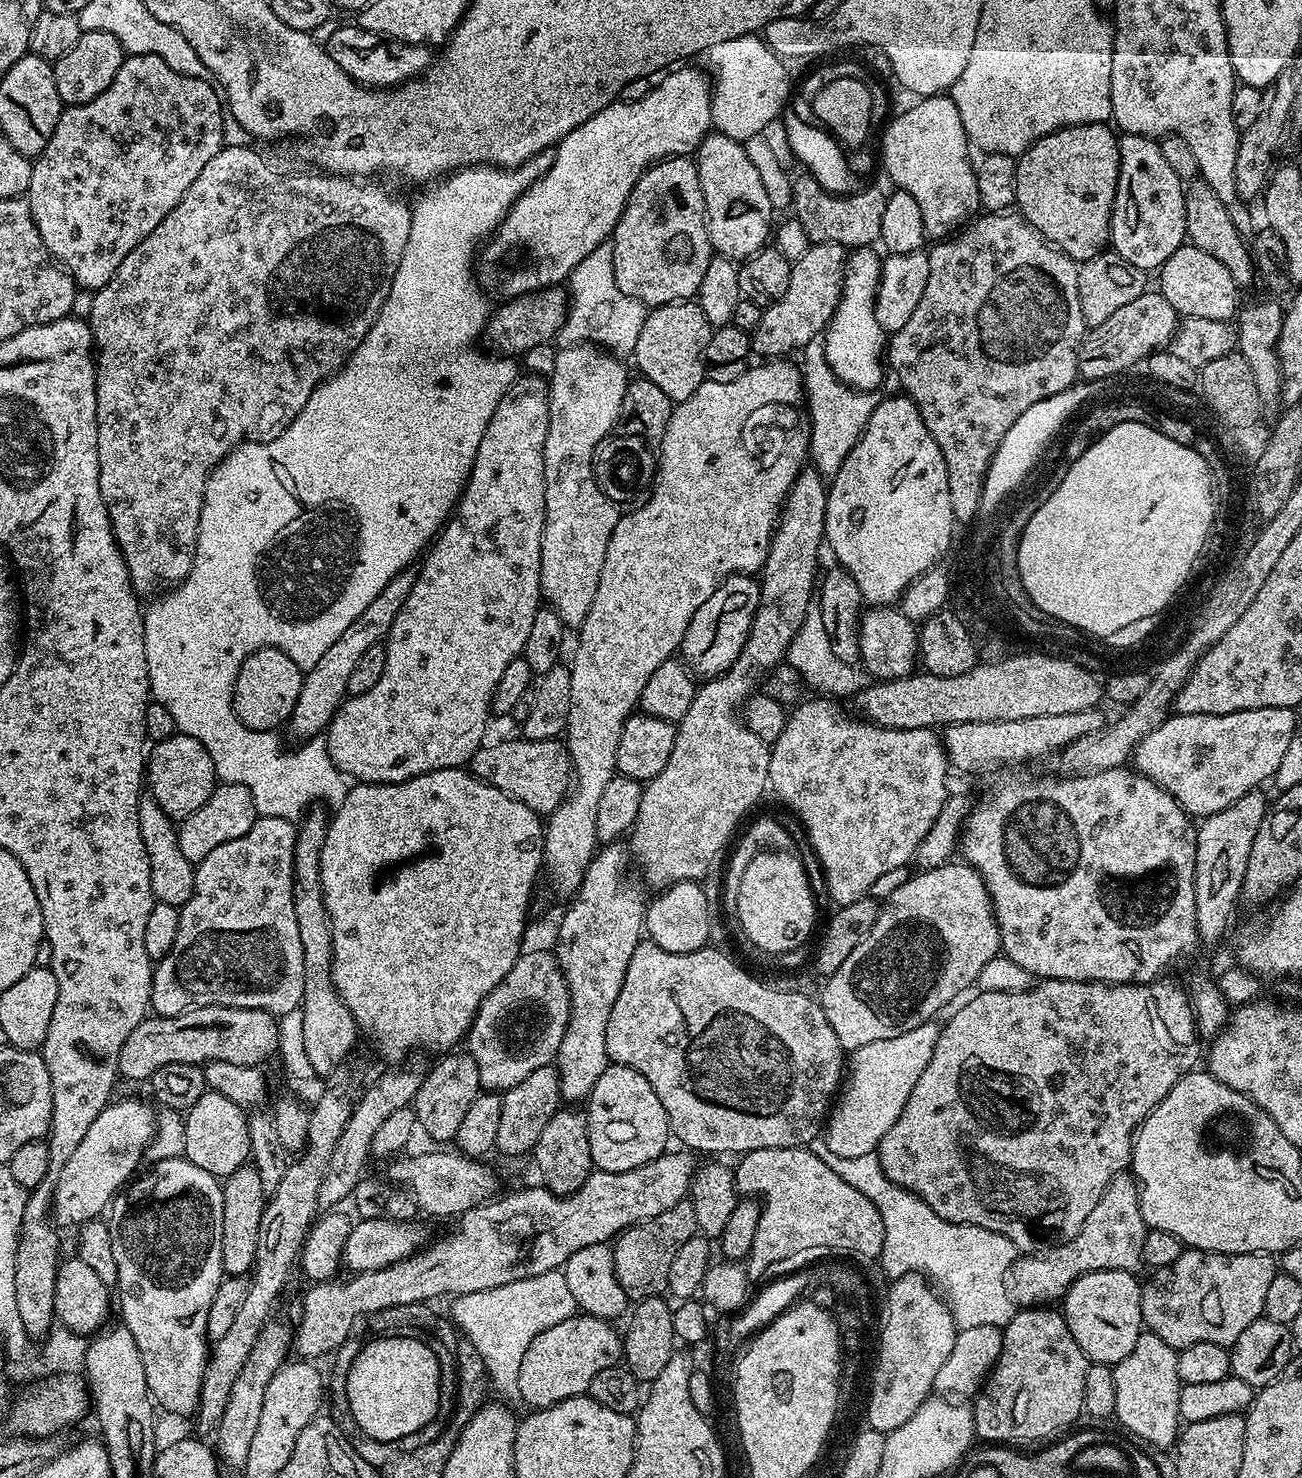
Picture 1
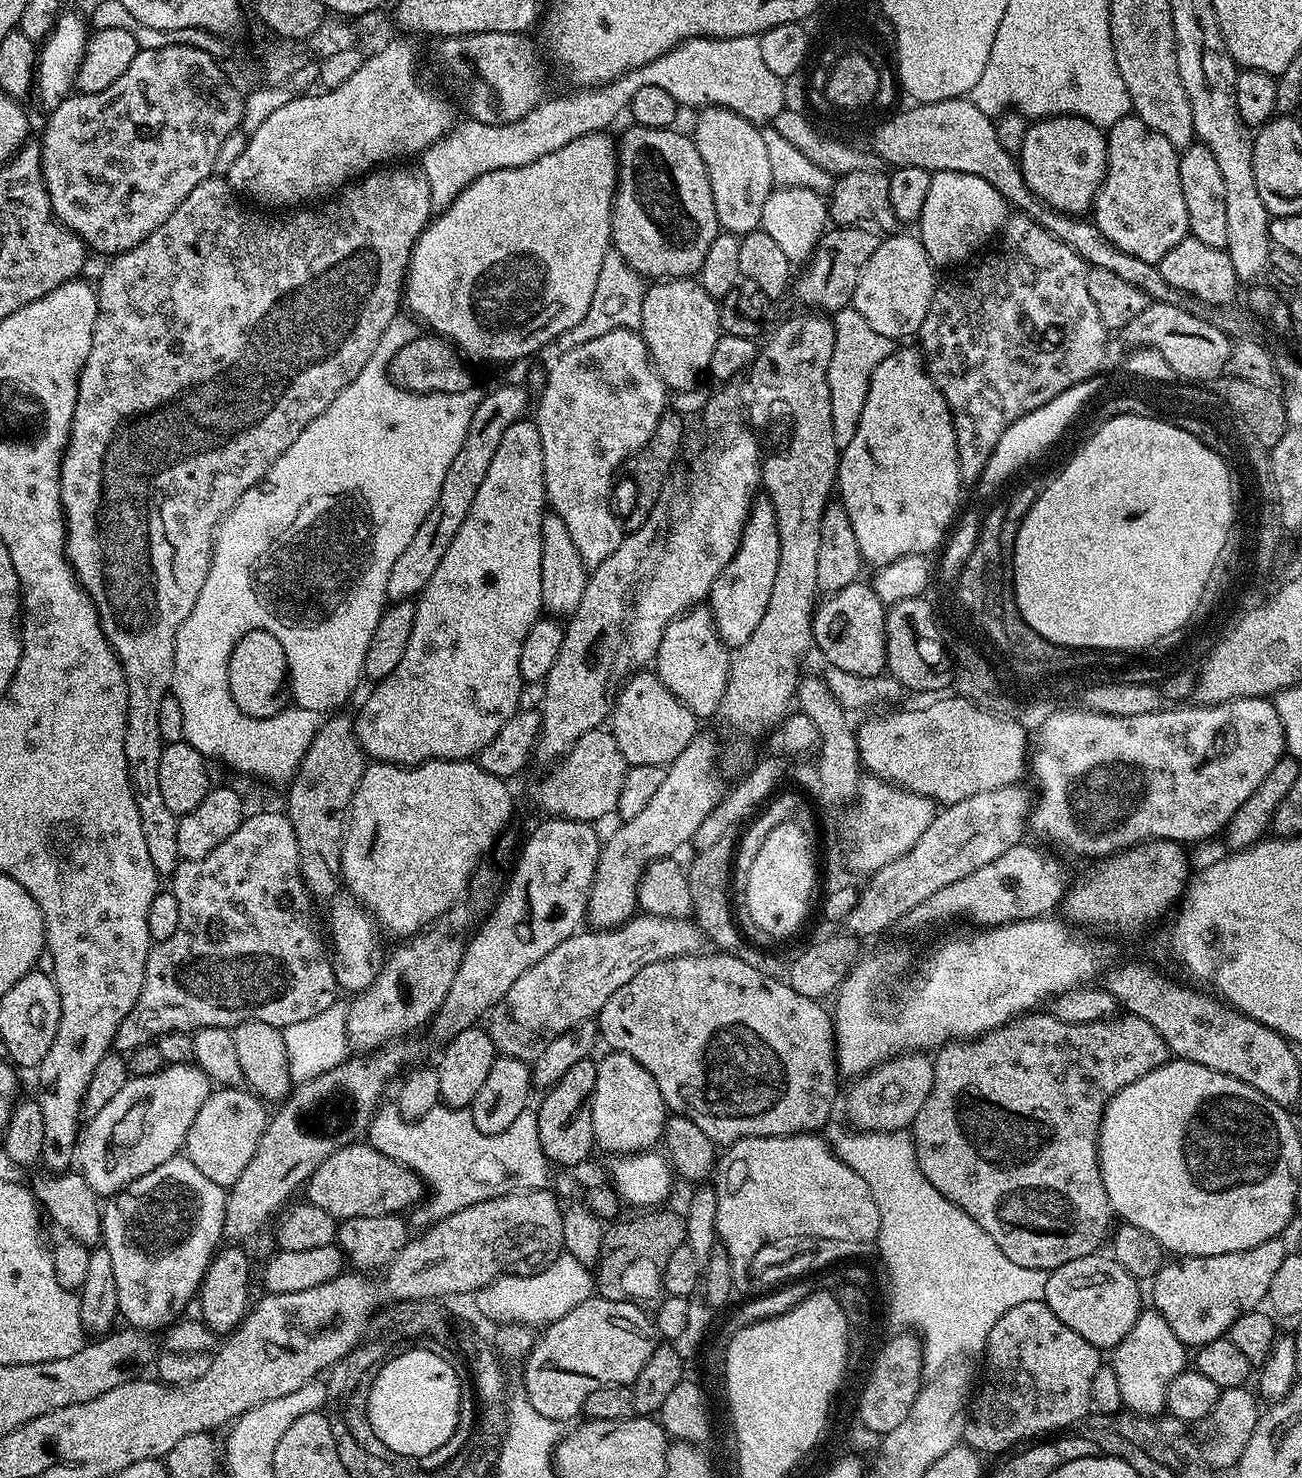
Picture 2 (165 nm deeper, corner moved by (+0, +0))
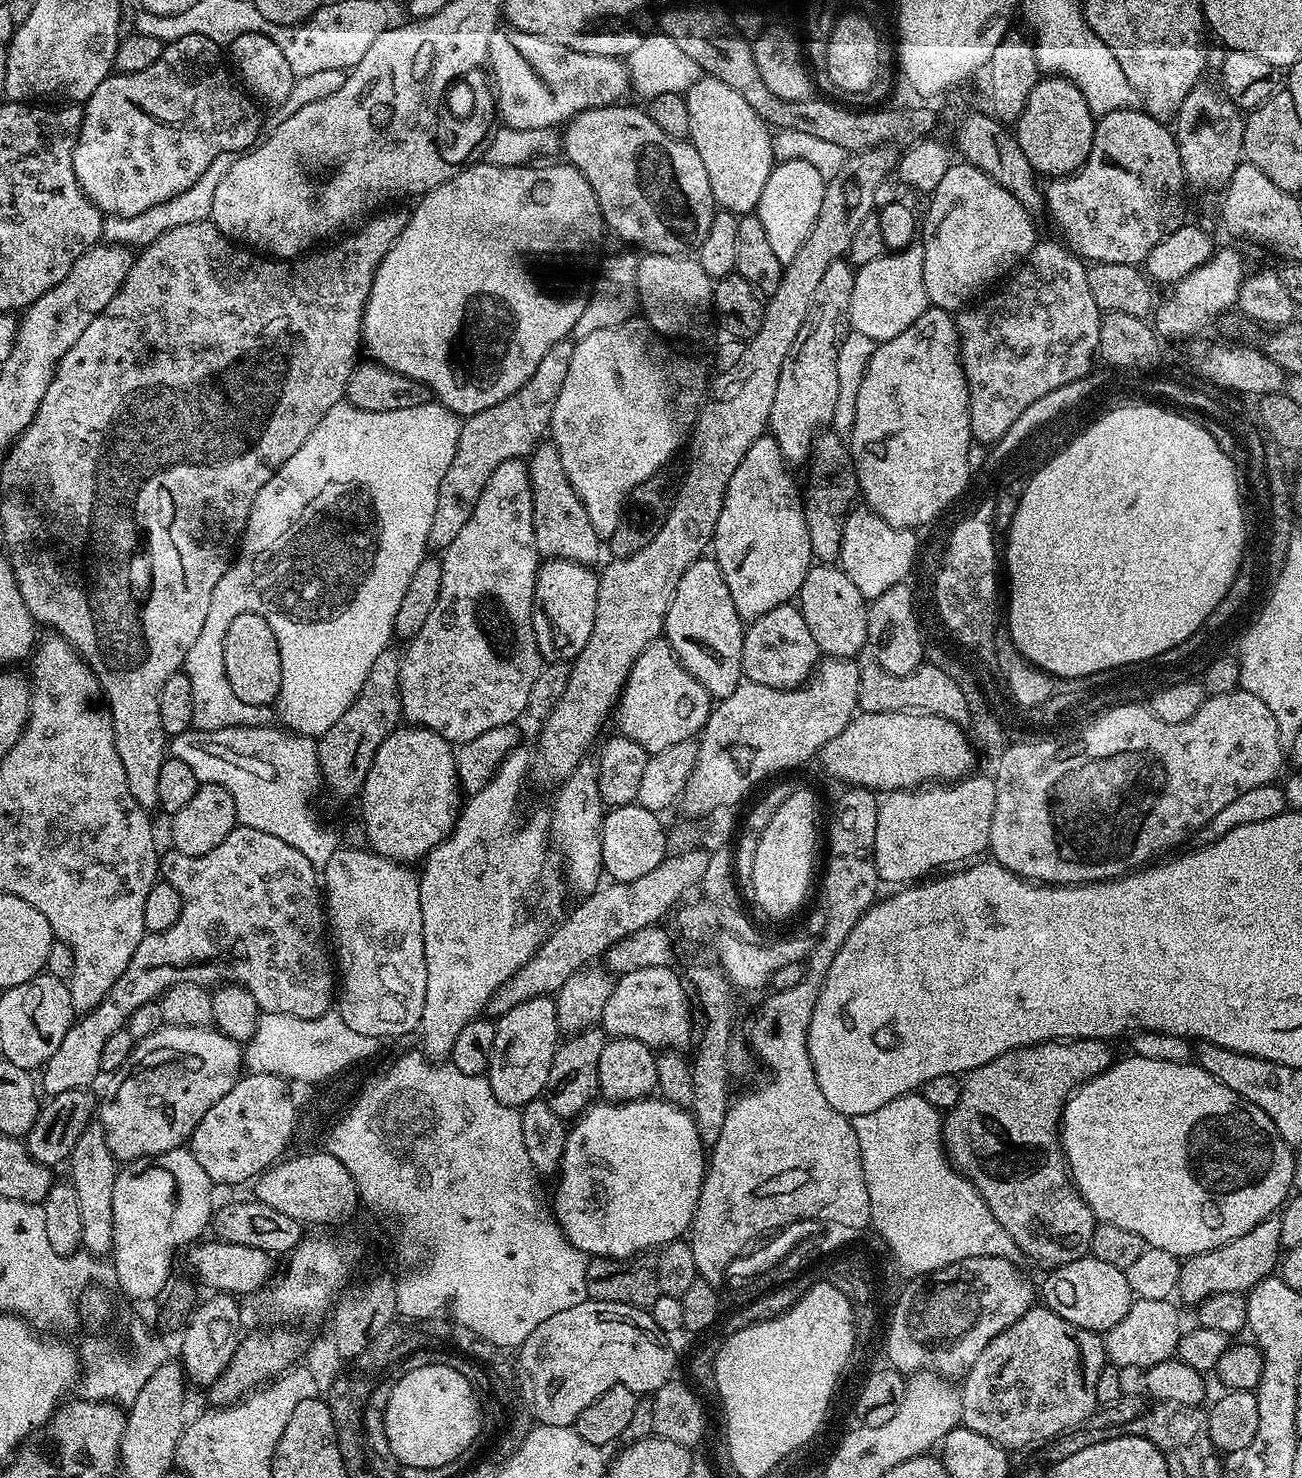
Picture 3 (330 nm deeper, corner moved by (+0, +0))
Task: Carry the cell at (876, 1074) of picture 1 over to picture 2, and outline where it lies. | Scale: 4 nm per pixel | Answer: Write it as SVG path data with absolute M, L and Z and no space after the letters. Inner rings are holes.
M901 1053L876 1065L866 1075L859 1077L848 1096L846 1108L851 1124L859 1131L868 1132L889 1132L894 1129L907 1129L917 1116L922 1104L929 1097L933 1089L933 1064L932 1060L925 1053Z

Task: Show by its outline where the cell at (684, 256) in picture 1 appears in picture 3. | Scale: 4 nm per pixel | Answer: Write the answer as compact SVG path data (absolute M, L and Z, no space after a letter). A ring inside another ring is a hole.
M621 102L578 114L563 125L562 156L590 182L605 229L633 244L628 245L633 249L641 248L639 251L644 254L683 256L699 248L702 238L706 238L706 230L710 230L710 222L718 209L710 190L710 178L706 178L702 154L688 140L675 140L662 134L643 107L631 108L628 102Z

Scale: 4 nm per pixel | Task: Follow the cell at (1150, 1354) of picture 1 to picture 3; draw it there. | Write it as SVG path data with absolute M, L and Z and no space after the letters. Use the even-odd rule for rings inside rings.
M1133 1299L1130 1310L1118 1326L1114 1326L1103 1337L1104 1354L1111 1363L1121 1370L1137 1368L1143 1370L1158 1362L1166 1362L1177 1355L1180 1346L1182 1327L1180 1316L1171 1299L1146 1301Z

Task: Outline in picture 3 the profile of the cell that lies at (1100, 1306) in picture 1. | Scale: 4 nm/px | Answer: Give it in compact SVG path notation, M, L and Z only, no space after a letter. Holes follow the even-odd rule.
M1091 1254L1069 1264L1051 1269L1042 1284L1042 1300L1051 1312L1097 1334L1107 1334L1130 1310L1134 1295L1127 1282L1125 1269L1098 1262Z

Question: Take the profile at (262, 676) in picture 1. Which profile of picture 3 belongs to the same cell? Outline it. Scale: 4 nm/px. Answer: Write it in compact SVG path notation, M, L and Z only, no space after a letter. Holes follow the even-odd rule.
M238 614L238 618L230 622L222 646L222 662L226 666L226 682L230 682L230 690L234 690L242 702L255 706L277 703L282 686L282 658L274 632L262 614Z

